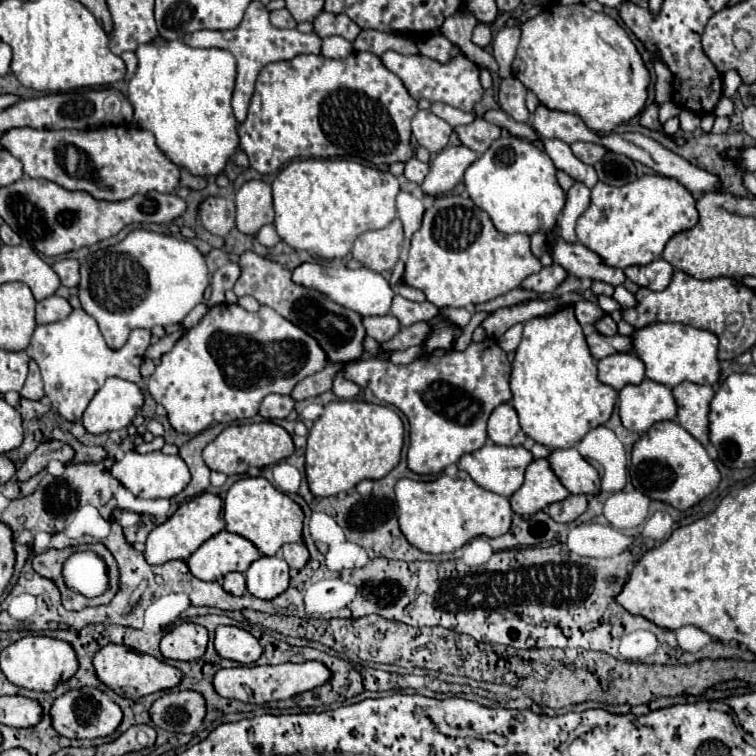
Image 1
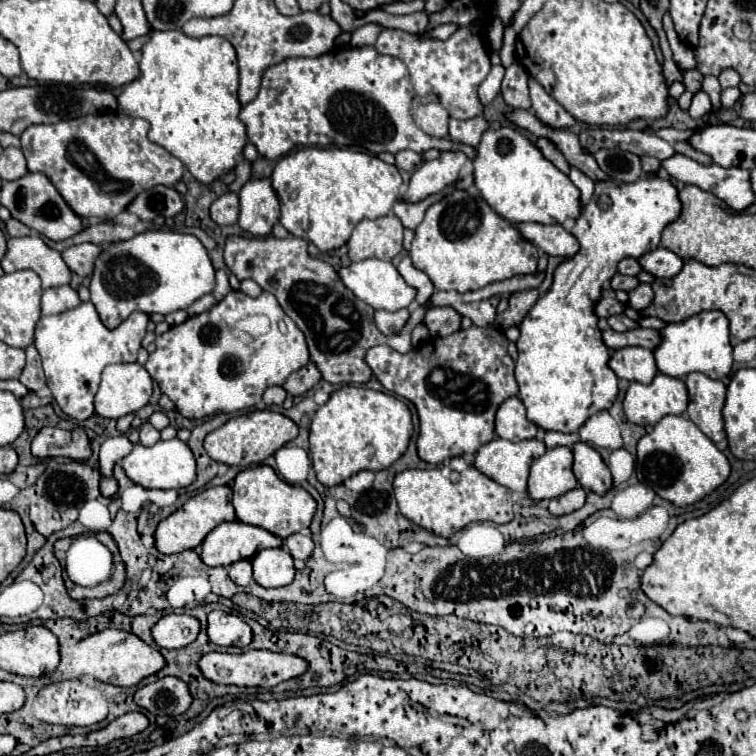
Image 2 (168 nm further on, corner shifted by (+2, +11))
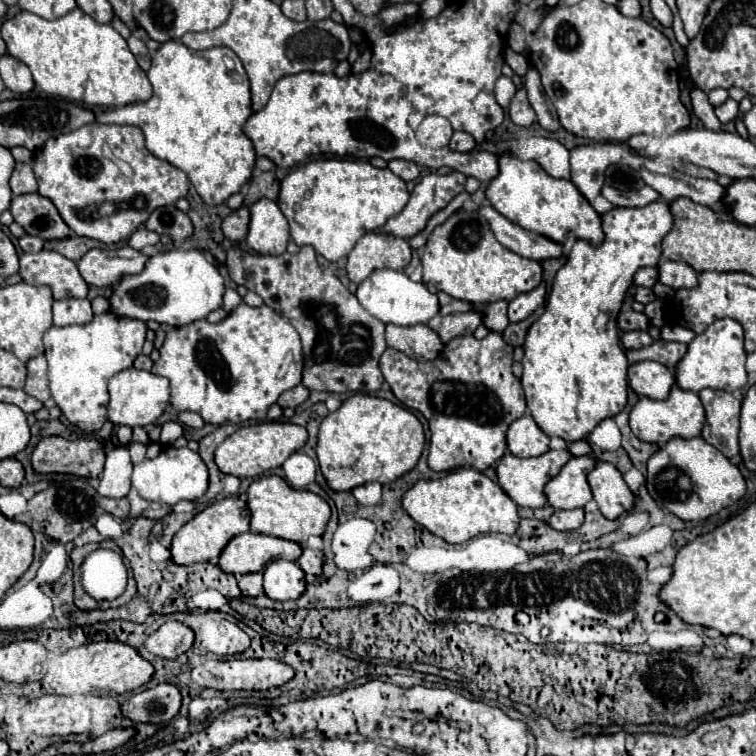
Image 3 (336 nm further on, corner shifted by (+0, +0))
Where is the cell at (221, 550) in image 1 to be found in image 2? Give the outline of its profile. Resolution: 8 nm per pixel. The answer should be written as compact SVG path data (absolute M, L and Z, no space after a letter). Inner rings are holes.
M221 522L213 528L201 544L201 560L207 566L229 566L237 560L255 556L263 548L277 548L283 540L271 532L243 524L243 522Z

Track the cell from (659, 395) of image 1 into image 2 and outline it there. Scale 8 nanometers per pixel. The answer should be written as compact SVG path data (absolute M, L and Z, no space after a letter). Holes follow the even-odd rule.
M657 374L651 384L631 382L623 410L627 420L639 426L653 426L667 414L683 414L687 408L687 388L683 380Z

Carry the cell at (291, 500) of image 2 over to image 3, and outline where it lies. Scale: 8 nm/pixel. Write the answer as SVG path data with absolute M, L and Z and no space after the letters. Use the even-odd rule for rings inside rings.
M269 475L269 477L261 477L253 481L247 495L249 495L247 503L251 511L251 531L253 533L273 535L273 537L281 537L281 539L289 539L299 545L305 545L307 537L323 535L327 521L331 517L329 503L323 497L311 491L293 489L279 475Z

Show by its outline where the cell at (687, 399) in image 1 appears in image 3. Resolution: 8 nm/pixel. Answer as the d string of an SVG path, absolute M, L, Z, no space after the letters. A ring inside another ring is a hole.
M703 389L697 393L707 411L707 423L701 437L719 449L725 457L735 457L739 453L739 411L741 401L737 401L727 391Z

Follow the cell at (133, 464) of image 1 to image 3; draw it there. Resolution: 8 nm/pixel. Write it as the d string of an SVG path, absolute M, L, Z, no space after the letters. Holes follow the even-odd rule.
M165 447L155 459L145 459L133 469L133 487L147 501L157 501L163 505L177 505L179 501L195 501L209 487L209 471L199 453L189 447Z

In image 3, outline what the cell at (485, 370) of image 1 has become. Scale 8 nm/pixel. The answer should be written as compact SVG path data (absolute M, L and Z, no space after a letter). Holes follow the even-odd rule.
M489 333L485 339L475 339L473 335L453 337L447 343L447 353L435 357L433 361L415 361L401 351L387 349L379 363L385 381L391 385L395 397L407 407L419 411L429 421L431 445L429 445L429 467L433 471L451 471L459 467L473 467L485 471L493 467L507 451L507 429L509 425L525 415L525 393L521 381L511 373L513 347L503 341L501 333Z

